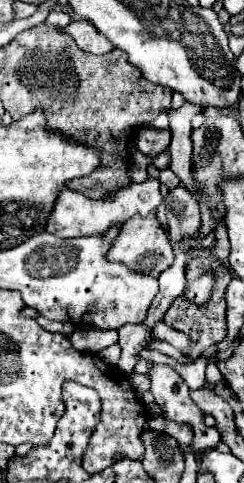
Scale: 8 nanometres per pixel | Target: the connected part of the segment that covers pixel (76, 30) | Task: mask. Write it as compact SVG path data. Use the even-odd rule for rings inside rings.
M75 18L67 28L63 28L63 32L73 36L77 46L85 52L105 56L113 50L111 42L107 42L107 38L103 38L103 34L99 34L99 30L95 30L95 26L91 26L91 22L87 20Z

